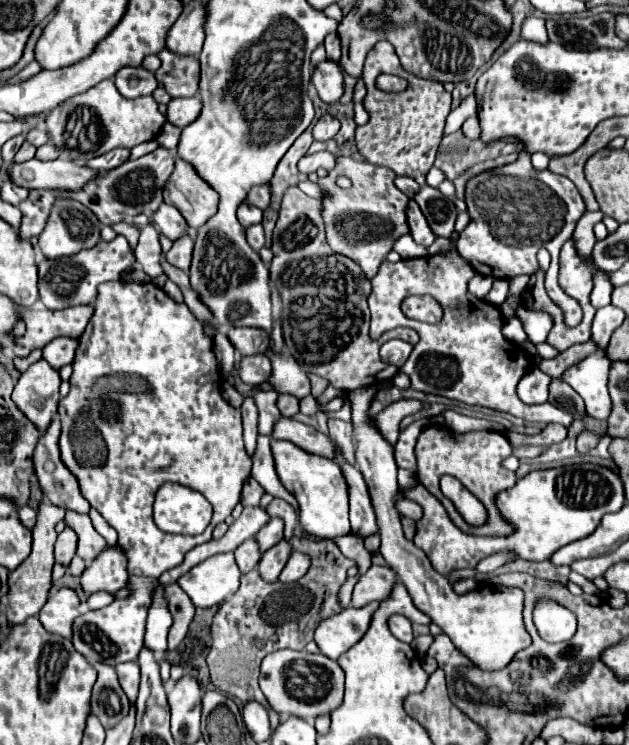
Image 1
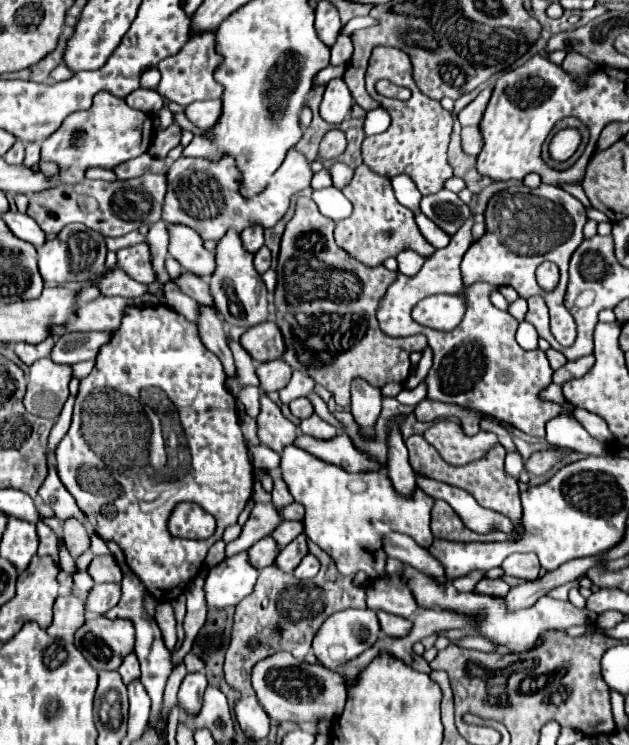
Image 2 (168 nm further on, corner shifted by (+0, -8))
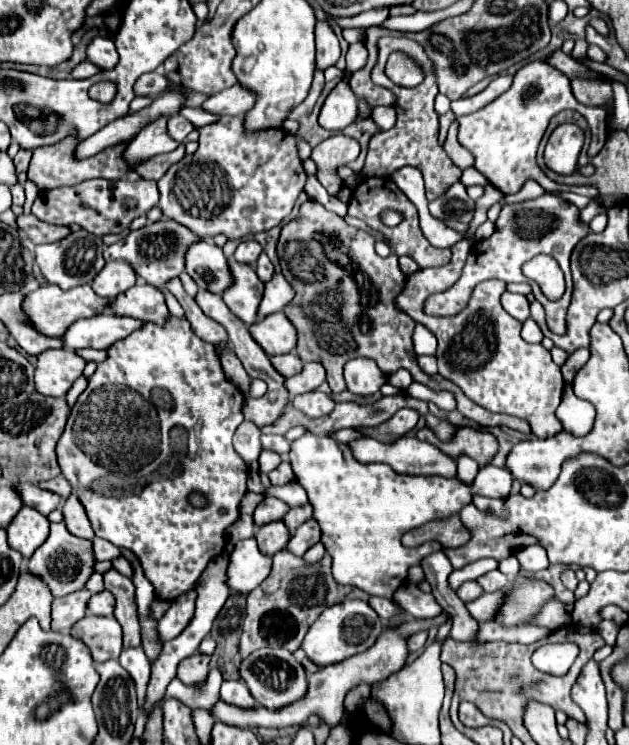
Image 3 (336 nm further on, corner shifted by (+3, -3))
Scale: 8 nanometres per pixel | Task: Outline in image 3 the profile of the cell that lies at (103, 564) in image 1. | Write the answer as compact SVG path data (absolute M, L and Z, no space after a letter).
M107 589L101 591L101 593L95 593L89 599L87 609L93 615L113 615L113 595Z

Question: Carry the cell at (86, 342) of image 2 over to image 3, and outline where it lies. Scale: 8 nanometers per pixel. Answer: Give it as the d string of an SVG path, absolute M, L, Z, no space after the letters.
M99 313L95 317L83 319L73 323L63 339L65 349L107 349L115 341L125 339L129 333L133 333L137 327L141 327L143 321L139 319L129 319L129 317L117 317L111 313Z

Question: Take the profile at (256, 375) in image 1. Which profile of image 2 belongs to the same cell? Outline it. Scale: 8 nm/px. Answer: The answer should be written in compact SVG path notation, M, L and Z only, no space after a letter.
M280 358L280 360L260 364L256 374L260 378L260 390L276 392L288 384L288 380L292 378L292 368Z

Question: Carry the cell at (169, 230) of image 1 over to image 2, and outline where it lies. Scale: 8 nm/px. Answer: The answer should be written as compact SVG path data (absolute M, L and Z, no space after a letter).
M172 224L170 230L170 246L168 252L174 260L182 264L182 268L200 278L212 276L212 268L216 268L214 254L204 248L204 240L188 226Z

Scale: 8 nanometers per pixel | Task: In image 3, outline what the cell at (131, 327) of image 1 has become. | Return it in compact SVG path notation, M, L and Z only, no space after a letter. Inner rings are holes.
M169 315L167 321L163 325L159 323L143 323L143 327L139 331L133 331L129 337L113 343L113 347L107 349L107 359L103 363L97 365L95 375L89 379L87 389L79 395L75 407L71 409L71 415L67 419L65 431L61 435L61 439L57 441L57 461L61 467L63 477L69 481L69 485L73 487L75 495L79 497L79 501L83 503L87 517L93 525L93 531L97 537L111 541L117 547L127 547L131 549L137 559L141 561L143 573L145 577L151 581L151 585L155 587L155 595L161 597L163 601L173 601L175 597L187 593L189 589L195 587L201 571L205 569L205 565L223 551L225 547L225 529L239 517L239 501L247 491L247 465L243 463L243 459L239 457L239 453L233 449L231 437L235 433L235 429L241 425L243 421L243 395L241 391L237 391L237 387L233 387L233 383L229 383L223 375L219 357L215 353L215 347L211 343L201 341L193 329L189 327L187 317L175 317ZM191 493L201 493L205 495L207 505L205 507L193 507L189 503L189 495Z

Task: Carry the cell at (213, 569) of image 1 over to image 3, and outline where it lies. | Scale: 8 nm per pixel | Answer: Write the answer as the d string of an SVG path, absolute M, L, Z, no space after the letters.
M255 537L243 539L237 543L229 557L227 565L227 587L229 591L237 593L249 593L255 587L261 585L261 581L269 575L271 571L271 557L263 555L257 549Z

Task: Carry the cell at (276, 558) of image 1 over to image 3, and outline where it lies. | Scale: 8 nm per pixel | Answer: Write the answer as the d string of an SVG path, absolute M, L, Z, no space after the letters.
M309 519L309 521L305 521L305 523L291 535L291 539L289 539L289 543L287 543L287 549L289 549L293 555L303 557L303 553L305 553L311 545L315 545L319 539L321 539L321 529L317 527L317 521L315 521L315 519Z

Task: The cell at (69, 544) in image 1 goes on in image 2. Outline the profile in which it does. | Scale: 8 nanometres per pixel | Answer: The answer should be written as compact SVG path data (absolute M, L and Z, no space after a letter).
M76 518L64 520L64 544L74 558L78 558L90 548L90 536L86 532L86 526L80 520Z

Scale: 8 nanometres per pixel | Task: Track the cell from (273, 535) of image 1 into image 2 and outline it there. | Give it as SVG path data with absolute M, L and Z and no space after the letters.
M282 520L280 526L272 532L272 538L276 538L278 546L286 546L288 542L292 542L298 534L304 532L304 524L302 522L290 522L290 520Z

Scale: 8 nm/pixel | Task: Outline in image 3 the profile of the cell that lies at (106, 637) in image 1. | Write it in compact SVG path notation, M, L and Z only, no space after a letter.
M87 615L71 627L71 635L81 639L89 647L95 663L117 659L121 653L123 633L121 625L113 615L111 617Z

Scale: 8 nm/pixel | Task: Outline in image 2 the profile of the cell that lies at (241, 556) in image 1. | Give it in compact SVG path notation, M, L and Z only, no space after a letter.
M266 536L266 538L258 540L258 542L248 550L248 554L250 554L252 566L254 566L256 570L262 570L262 568L274 564L274 560L276 560L276 556L278 556L278 544L276 544L276 540L274 540L272 536Z

